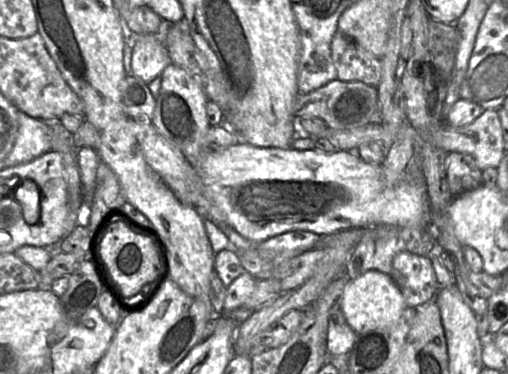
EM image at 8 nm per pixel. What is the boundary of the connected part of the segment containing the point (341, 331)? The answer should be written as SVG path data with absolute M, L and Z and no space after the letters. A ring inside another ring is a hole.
M341 309L329 315L327 351L329 355L349 354L354 346L357 333L347 323Z

